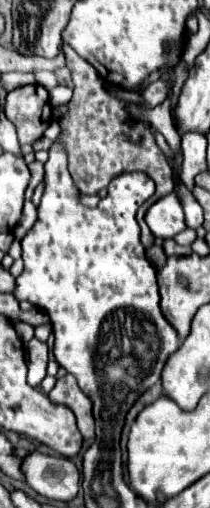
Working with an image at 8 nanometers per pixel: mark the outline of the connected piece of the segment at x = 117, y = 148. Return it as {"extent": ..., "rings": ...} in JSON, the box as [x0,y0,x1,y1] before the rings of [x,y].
{"extent":[58,44,174,249],"rings":[[[67,44],[62,45],[62,53],[66,57],[66,67],[70,69],[72,81],[74,81],[74,97],[68,103],[68,113],[60,119],[62,131],[58,137],[58,141],[64,145],[66,155],[68,155],[68,171],[72,175],[72,179],[76,181],[80,193],[84,193],[84,195],[96,195],[102,187],[108,187],[108,183],[114,177],[118,177],[120,173],[132,173],[132,171],[146,173],[156,183],[156,195],[152,195],[142,205],[142,219],[138,219],[138,223],[142,229],[142,245],[146,249],[150,249],[154,243],[154,235],[150,233],[148,225],[144,223],[144,213],[156,199],[168,195],[174,189],[172,167],[166,161],[164,153],[154,143],[154,137],[150,135],[146,123],[142,123],[142,127],[140,125],[136,127],[136,131],[142,133],[140,143],[132,143],[128,139],[126,121],[130,117],[124,111],[126,103],[107,93],[103,85],[104,80],[96,73],[94,67],[84,61]]]}

